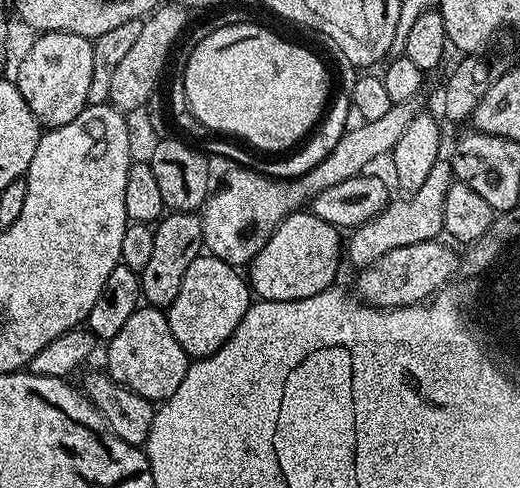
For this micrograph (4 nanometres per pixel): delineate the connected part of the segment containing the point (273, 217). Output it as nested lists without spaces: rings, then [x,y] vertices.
[[[417,101],[412,102],[396,102],[390,105],[388,112],[384,112],[384,116],[380,116],[380,120],[372,120],[365,122],[362,128],[355,130],[347,130],[346,135],[342,137],[336,144],[336,148],[332,148],[332,152],[328,152],[328,156],[324,156],[324,160],[320,160],[320,164],[316,164],[316,168],[312,168],[308,172],[304,172],[304,176],[299,178],[291,178],[289,180],[279,180],[277,178],[267,178],[264,174],[257,174],[251,170],[245,170],[243,166],[234,166],[223,176],[223,185],[220,192],[211,193],[206,199],[205,206],[200,211],[202,220],[202,244],[205,253],[216,256],[220,260],[224,260],[229,266],[235,268],[245,267],[260,252],[260,248],[264,248],[264,244],[268,244],[268,240],[272,236],[272,232],[276,232],[276,228],[282,221],[295,212],[301,211],[302,206],[313,201],[313,198],[320,192],[324,192],[324,188],[332,188],[332,184],[344,184],[344,180],[352,180],[358,174],[363,173],[367,169],[369,162],[374,162],[377,158],[382,158],[391,153],[396,144],[396,140],[400,140],[400,136],[404,136],[404,131],[408,129],[408,124],[412,124],[412,120],[420,112],[420,106]]]

